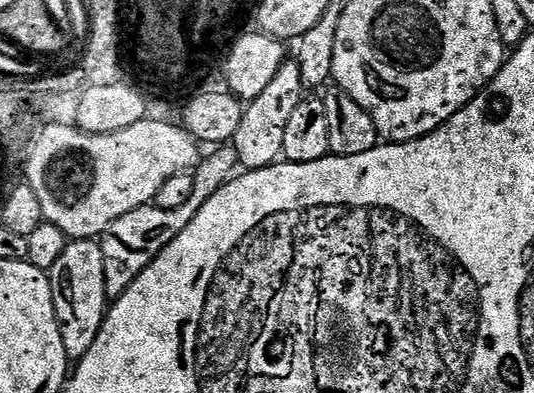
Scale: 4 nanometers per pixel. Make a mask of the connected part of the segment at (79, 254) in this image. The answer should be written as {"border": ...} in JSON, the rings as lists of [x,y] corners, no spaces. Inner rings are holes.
{"border":[[[69,240],[62,255],[58,256],[58,261],[52,269],[47,270],[47,274],[54,295],[54,311],[62,331],[62,343],[66,343],[66,355],[70,359],[84,357],[86,351],[90,351],[104,322],[104,314],[110,308],[99,240]]]}

